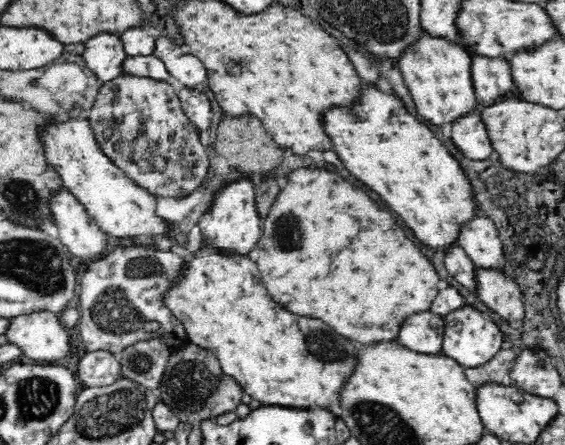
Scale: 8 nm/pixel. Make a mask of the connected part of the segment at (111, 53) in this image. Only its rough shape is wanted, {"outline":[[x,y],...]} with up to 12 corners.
{"outline":[[116,35],[85,44],[86,67],[101,84],[125,73],[129,56]]}

